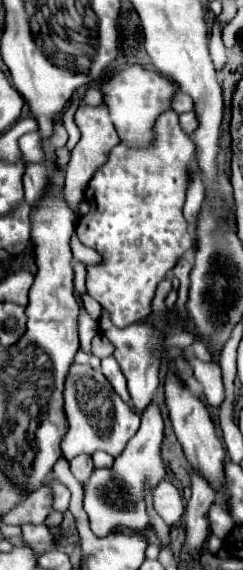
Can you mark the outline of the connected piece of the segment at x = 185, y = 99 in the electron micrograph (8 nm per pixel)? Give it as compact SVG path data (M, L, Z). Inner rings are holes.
M176 93L174 99L172 99L172 109L180 115L184 111L192 111L192 99L184 93Z

